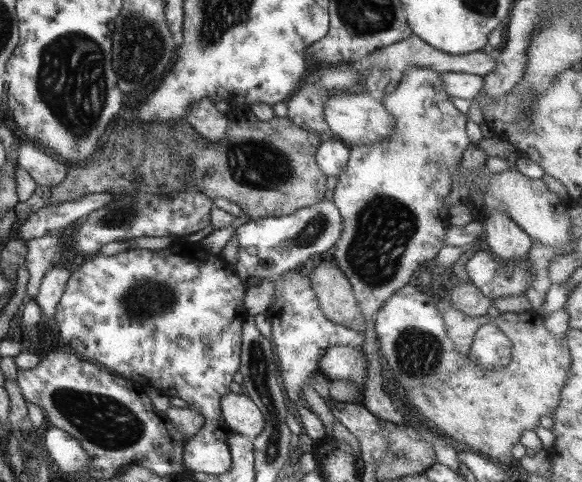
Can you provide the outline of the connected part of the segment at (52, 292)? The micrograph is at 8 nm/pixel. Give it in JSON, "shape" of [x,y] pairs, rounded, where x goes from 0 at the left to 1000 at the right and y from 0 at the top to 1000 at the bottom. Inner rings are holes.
{"shape":[[[110,539],[95,548],[93,554],[72,579],[60,622],[72,645],[76,664],[93,662],[96,641],[101,637],[101,627],[122,575],[120,564],[110,554]]]}

